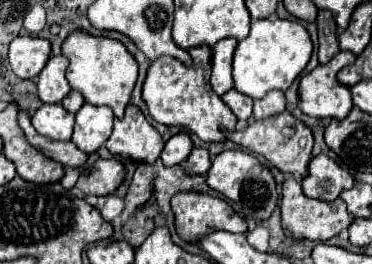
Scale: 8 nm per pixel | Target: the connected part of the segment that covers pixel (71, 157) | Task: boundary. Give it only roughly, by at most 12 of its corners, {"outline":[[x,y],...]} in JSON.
{"outline":[[20,114],[28,142],[62,166],[82,168],[88,154],[74,142],[48,142]]}

